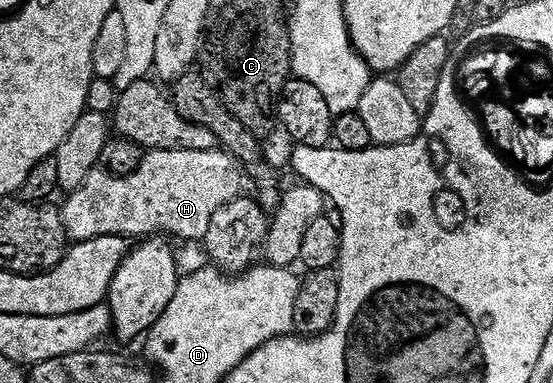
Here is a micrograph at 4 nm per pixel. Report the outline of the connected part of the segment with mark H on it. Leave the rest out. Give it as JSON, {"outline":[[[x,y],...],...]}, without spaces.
{"outline":[[[224,150],[150,151],[135,174],[113,176],[104,170],[87,174],[83,186],[68,193],[61,217],[73,242],[96,236],[152,238],[162,234],[201,242],[215,210],[242,195],[241,180],[242,169]]]}

